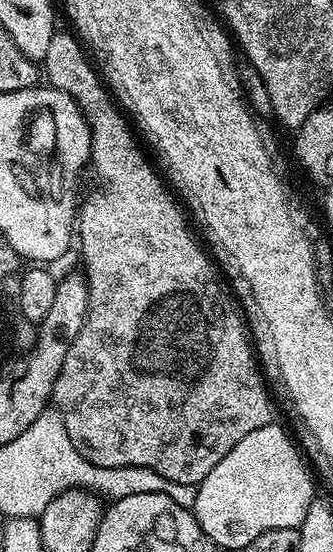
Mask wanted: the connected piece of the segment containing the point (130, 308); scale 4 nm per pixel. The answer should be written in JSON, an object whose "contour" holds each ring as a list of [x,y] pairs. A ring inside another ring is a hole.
{"contour":[[[55,32],[51,36],[51,45],[47,48],[43,74],[44,77],[45,74],[49,77],[46,78],[48,85],[52,86],[54,90],[67,92],[67,96],[71,96],[77,107],[85,114],[91,132],[91,152],[89,153],[91,170],[97,173],[97,190],[91,191],[86,196],[82,206],[80,203],[79,217],[75,222],[79,242],[81,238],[81,258],[85,261],[83,277],[89,286],[89,311],[85,317],[83,328],[79,332],[79,336],[75,336],[75,340],[67,352],[67,360],[63,360],[63,368],[55,380],[51,399],[52,405],[61,413],[61,422],[67,428],[67,436],[71,436],[71,444],[75,444],[79,456],[83,456],[100,470],[114,470],[128,466],[151,468],[155,472],[159,472],[159,476],[171,480],[175,484],[187,484],[196,487],[205,479],[207,472],[211,472],[211,468],[215,468],[215,464],[219,464],[219,460],[223,460],[223,456],[227,456],[227,452],[231,452],[231,448],[235,448],[235,444],[239,444],[239,440],[243,440],[243,436],[248,436],[249,433],[255,432],[255,428],[263,428],[274,421],[275,402],[271,397],[267,378],[259,365],[254,343],[251,341],[251,334],[247,329],[246,319],[243,317],[238,303],[231,297],[226,283],[224,281],[221,283],[217,279],[219,270],[214,259],[207,253],[204,245],[201,247],[193,239],[193,234],[189,231],[184,216],[181,215],[182,207],[180,205],[177,207],[173,203],[174,195],[167,189],[162,175],[155,169],[152,161],[149,163],[145,159],[146,151],[144,149],[141,151],[137,147],[138,139],[135,137],[126,115],[115,105],[102,75],[99,73],[98,67],[91,61],[86,47],[72,33]]]}

